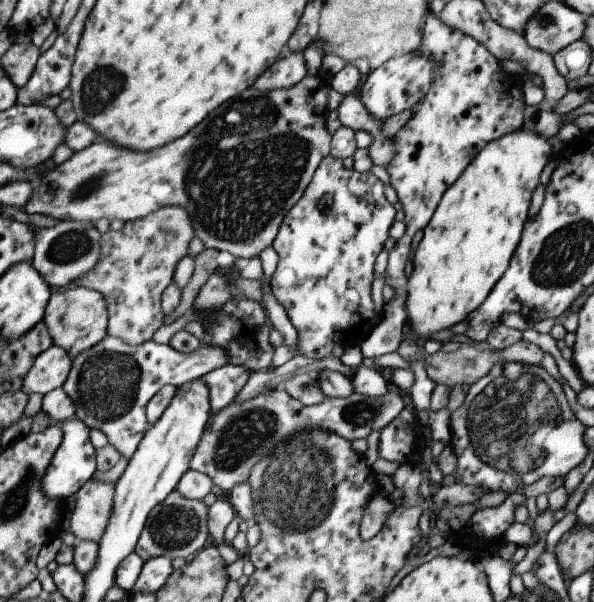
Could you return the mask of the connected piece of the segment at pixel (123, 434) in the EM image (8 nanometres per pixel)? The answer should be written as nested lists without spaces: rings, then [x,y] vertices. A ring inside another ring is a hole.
[[[105,335],[89,350],[72,359],[61,388],[73,401],[75,417],[87,428],[102,431],[108,444],[112,445],[122,458],[130,459],[148,428],[144,416],[148,399],[166,383],[177,388],[226,363],[227,351],[206,343],[200,343],[190,353],[182,353],[168,344],[156,344],[151,340],[137,346],[129,346],[115,337]]]

